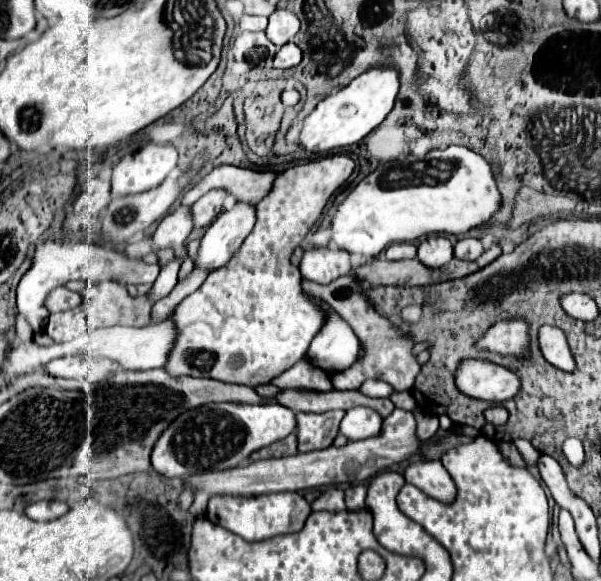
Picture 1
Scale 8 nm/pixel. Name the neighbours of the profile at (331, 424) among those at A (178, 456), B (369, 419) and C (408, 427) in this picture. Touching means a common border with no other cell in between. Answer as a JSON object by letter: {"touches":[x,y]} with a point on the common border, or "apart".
{"A":{"touches":[295,422]},"B":{"touches":[340,421]},"C":{"touches":[315,449]}}

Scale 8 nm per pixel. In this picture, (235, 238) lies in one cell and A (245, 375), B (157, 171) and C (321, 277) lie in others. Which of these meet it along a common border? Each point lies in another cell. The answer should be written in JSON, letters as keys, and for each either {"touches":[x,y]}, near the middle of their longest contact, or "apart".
{"A":{"touches":[241,245]},"B":"apart","C":"apart"}

